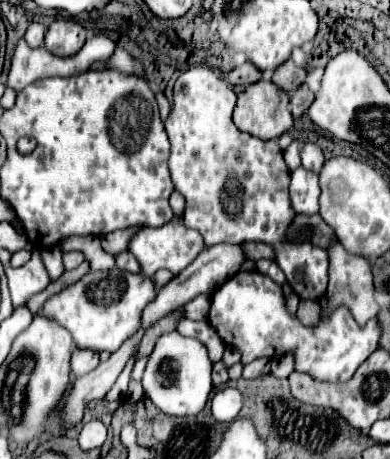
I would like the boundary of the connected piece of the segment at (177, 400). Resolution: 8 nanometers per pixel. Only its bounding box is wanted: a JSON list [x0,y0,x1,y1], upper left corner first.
[143,332,213,416]

